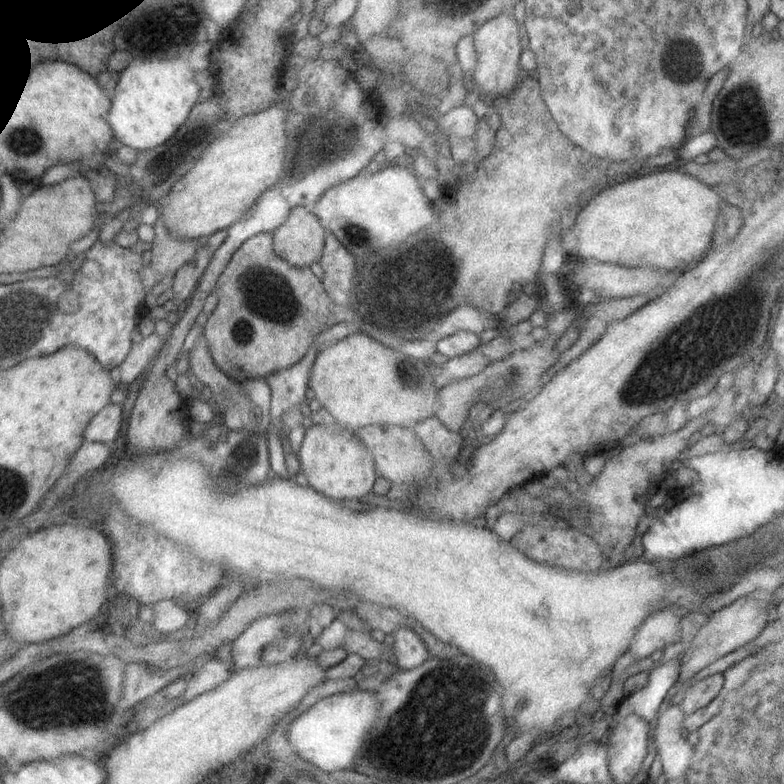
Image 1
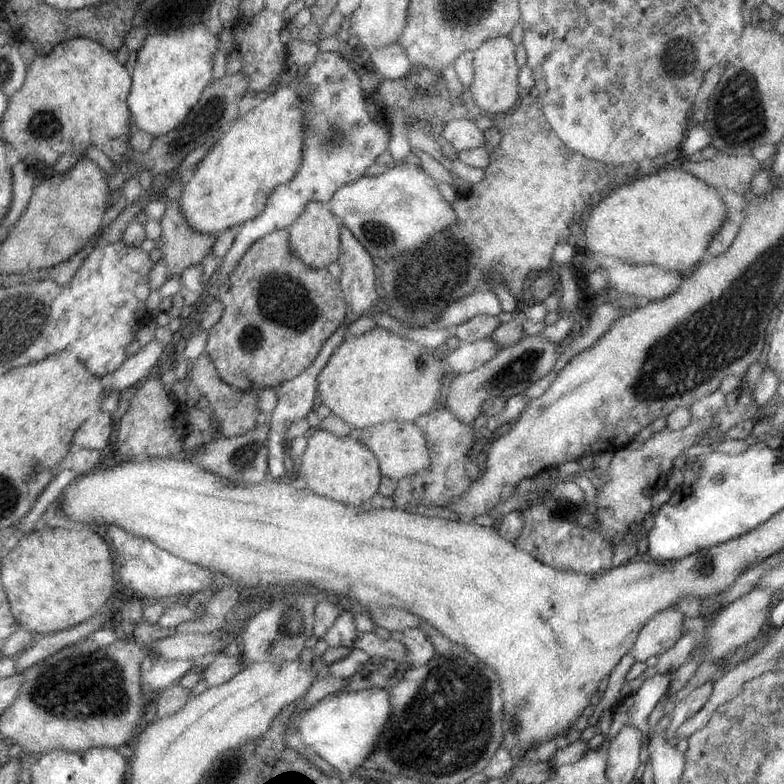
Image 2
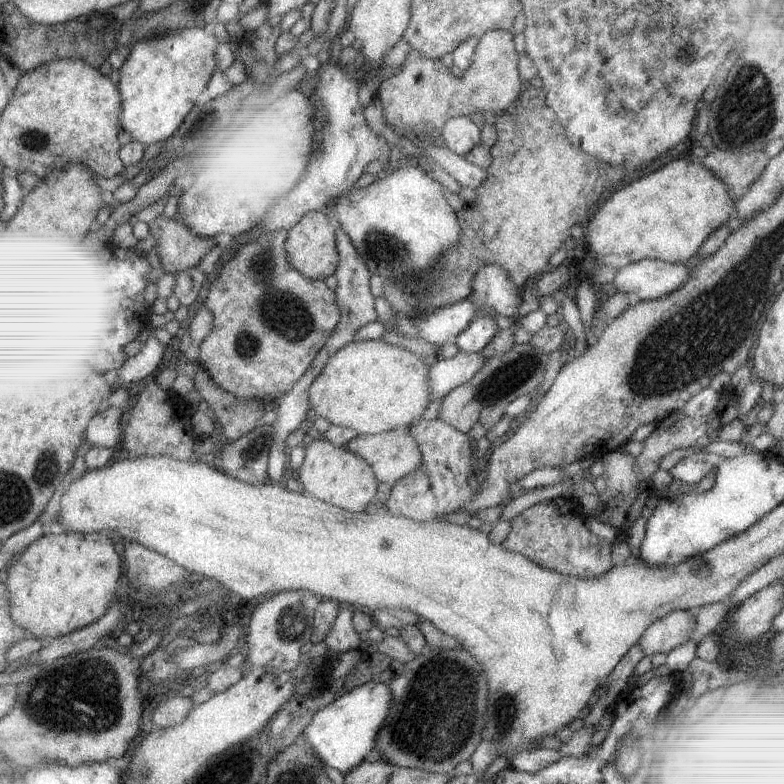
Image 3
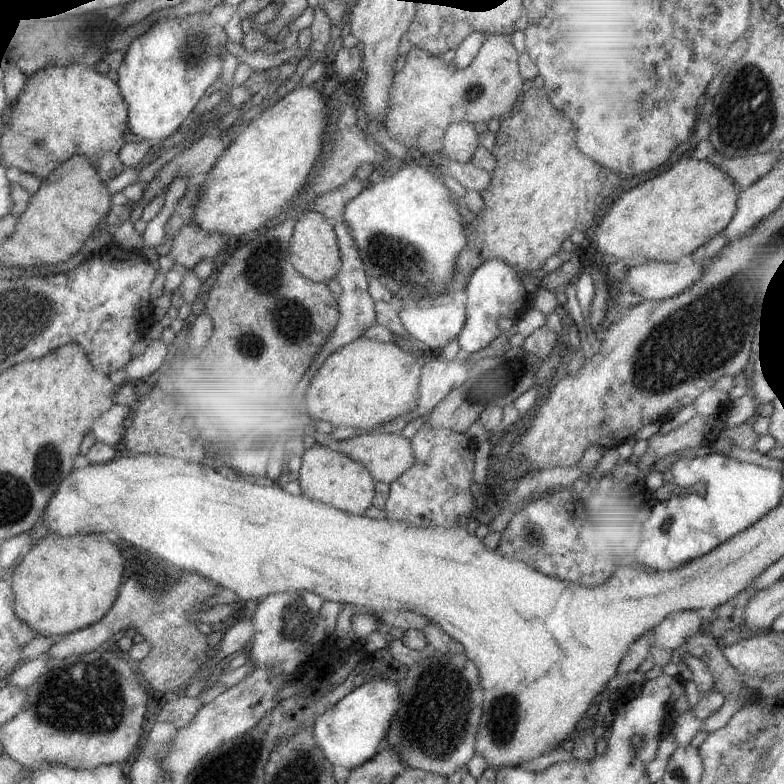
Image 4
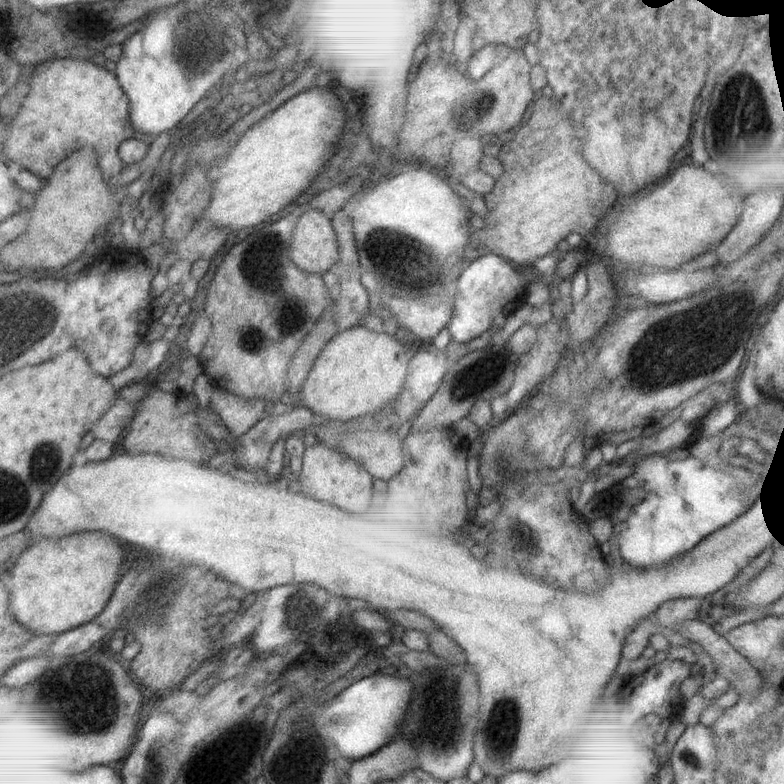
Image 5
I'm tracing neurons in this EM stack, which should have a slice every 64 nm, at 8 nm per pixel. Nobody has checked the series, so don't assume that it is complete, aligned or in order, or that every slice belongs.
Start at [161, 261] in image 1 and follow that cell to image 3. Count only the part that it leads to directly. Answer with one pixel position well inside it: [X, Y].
[179, 249]

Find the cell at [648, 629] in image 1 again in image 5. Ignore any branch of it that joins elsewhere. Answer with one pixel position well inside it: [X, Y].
[686, 608]

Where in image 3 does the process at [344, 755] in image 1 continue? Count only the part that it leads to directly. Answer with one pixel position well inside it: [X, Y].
[345, 732]

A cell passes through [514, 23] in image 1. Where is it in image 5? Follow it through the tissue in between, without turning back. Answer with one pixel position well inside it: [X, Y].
[446, 107]

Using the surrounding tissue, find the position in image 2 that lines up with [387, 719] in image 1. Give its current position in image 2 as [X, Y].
[394, 715]

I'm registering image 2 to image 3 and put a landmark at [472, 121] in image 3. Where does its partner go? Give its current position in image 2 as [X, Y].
[473, 126]

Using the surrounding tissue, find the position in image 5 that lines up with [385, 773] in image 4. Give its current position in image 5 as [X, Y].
[385, 769]

